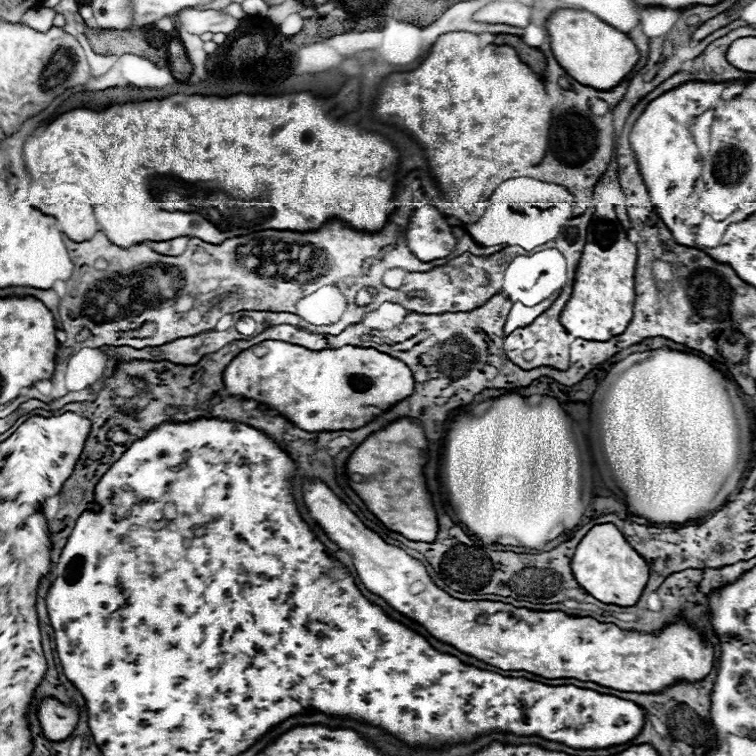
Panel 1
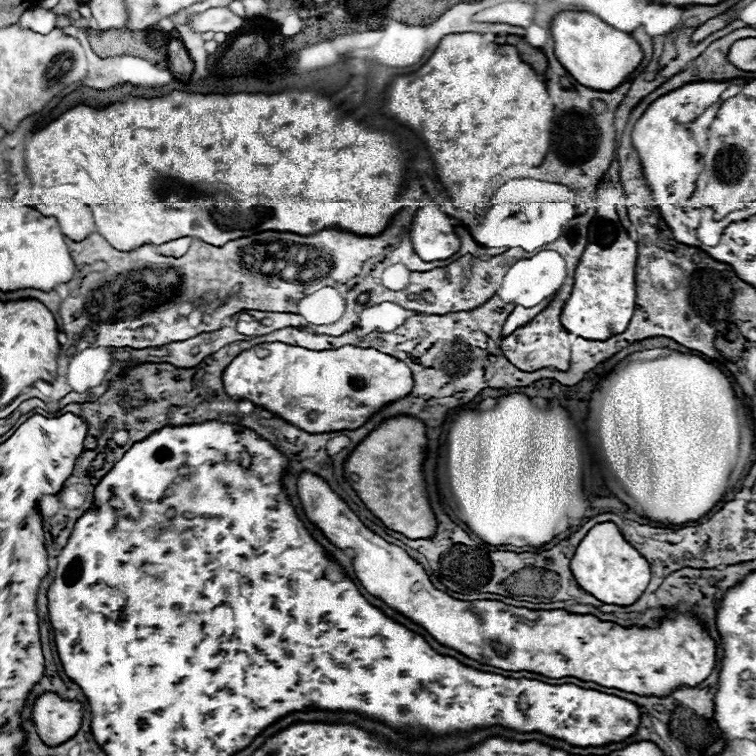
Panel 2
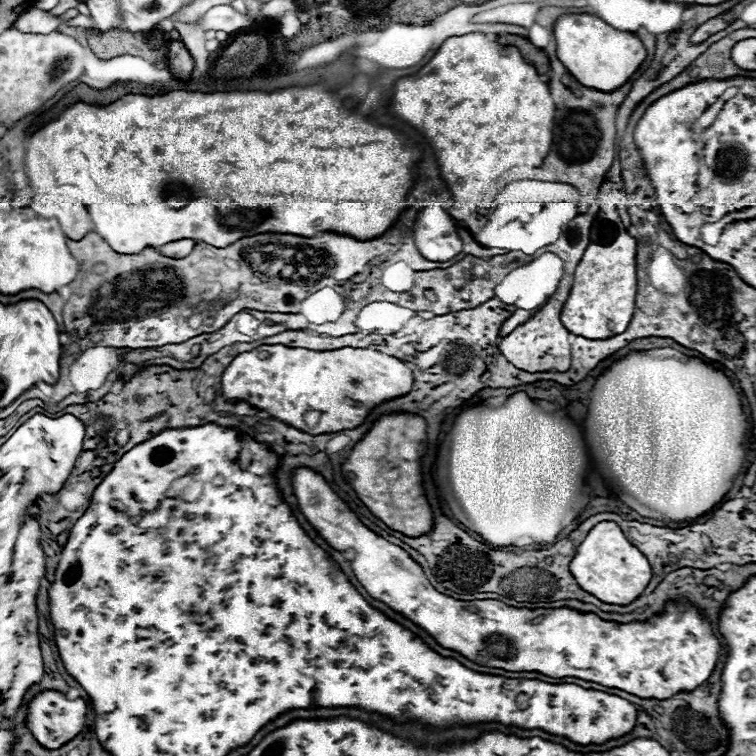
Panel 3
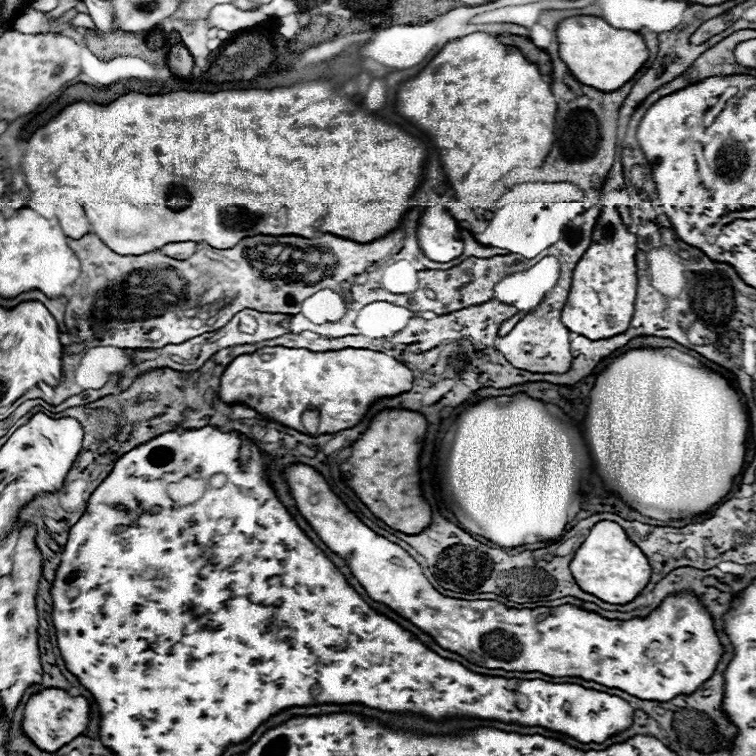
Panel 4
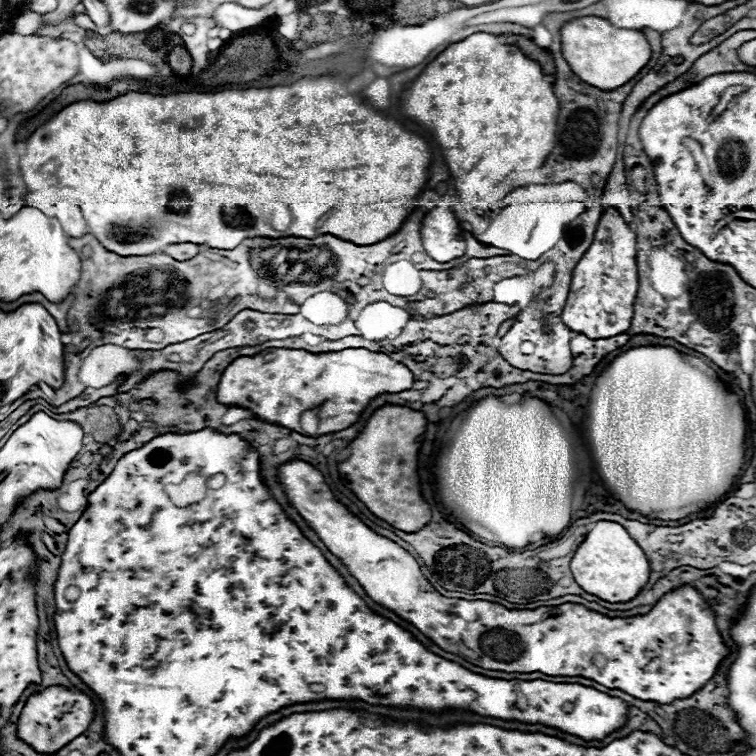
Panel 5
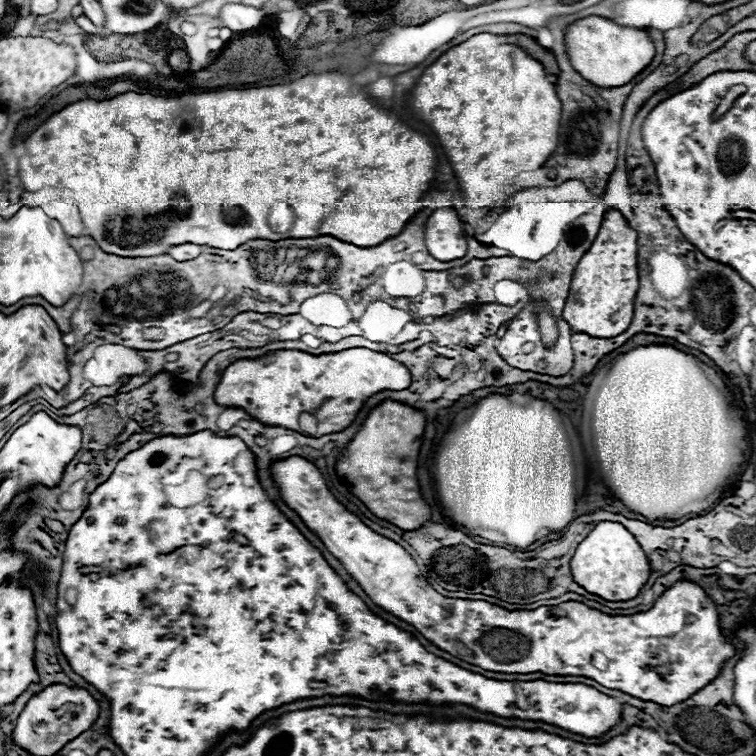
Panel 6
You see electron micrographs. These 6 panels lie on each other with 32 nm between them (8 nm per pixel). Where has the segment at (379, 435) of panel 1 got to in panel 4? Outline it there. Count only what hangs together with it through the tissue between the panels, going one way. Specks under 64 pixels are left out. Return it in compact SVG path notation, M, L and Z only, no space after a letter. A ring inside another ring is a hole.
M386 408L370 420L368 430L350 446L352 456L340 464L340 472L346 472L348 476L348 486L370 508L370 512L404 534L418 534L432 522L432 510L422 496L418 470L424 434L426 418L420 412Z

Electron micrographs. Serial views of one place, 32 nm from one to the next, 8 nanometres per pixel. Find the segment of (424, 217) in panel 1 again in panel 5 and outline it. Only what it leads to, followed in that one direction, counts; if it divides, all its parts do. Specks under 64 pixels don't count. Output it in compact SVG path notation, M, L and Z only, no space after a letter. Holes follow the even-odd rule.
M438 206L424 218L422 244L428 256L438 262L448 262L464 256L466 242L462 238L460 222L452 210Z

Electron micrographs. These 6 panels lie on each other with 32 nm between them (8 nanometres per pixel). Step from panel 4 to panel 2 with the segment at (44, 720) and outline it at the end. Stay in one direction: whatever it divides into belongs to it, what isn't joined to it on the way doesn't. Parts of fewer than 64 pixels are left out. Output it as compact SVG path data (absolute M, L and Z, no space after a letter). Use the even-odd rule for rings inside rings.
M54 692L38 696L32 704L32 722L36 734L46 746L60 746L82 726L84 704L64 700Z

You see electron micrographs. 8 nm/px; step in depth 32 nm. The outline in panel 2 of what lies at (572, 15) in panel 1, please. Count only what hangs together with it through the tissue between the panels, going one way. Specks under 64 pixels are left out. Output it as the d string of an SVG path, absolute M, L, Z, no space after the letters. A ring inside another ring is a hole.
M560 12L550 24L550 32L554 38L554 54L560 64L564 64L580 84L602 92L610 92L626 82L644 58L644 52L632 34L604 24L604 20L590 12Z

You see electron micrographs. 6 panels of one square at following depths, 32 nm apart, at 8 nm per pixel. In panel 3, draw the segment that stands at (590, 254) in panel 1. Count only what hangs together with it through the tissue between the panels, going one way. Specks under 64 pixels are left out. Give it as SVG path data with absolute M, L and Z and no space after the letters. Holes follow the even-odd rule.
M600 206L596 224L592 226L592 244L586 248L582 260L574 270L572 290L560 316L562 324L576 336L584 336L588 340L606 340L608 336L616 336L628 328L634 314L634 298L636 298L636 238L628 234L614 206Z

